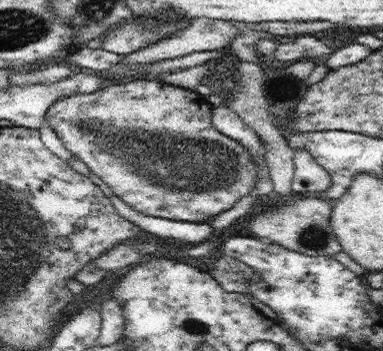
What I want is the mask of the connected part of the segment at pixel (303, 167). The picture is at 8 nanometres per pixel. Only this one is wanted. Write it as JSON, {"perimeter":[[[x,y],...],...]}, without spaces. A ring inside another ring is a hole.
{"perimeter":[[[296,150],[293,156],[294,192],[324,192],[332,186],[328,172],[305,150]]]}

